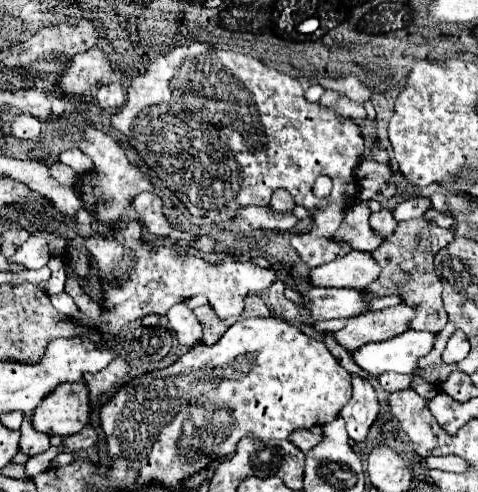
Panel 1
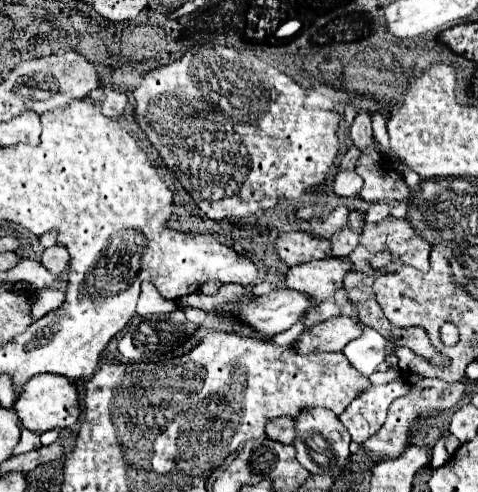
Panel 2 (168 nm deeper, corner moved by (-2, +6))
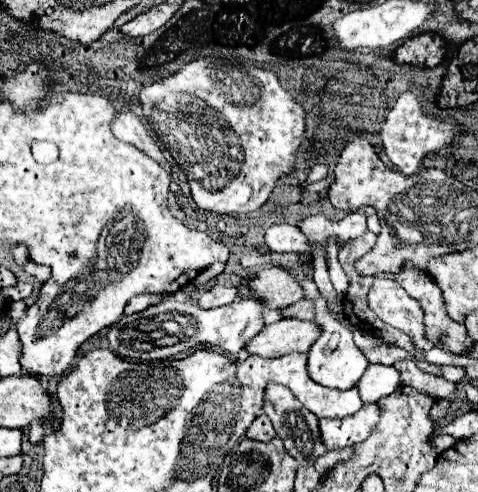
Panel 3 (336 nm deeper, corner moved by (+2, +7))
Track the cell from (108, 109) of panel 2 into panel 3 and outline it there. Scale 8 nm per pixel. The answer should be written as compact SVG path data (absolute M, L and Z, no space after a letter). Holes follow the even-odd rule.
M120 111L118 117L116 117L116 121L112 123L112 131L114 131L114 135L116 135L120 141L138 145L138 149L140 149L142 153L146 153L148 157L152 157L154 161L158 161L158 163L170 173L170 177L178 183L178 175L176 175L176 173L172 171L172 167L168 165L160 143L150 135L150 131L144 127L144 123L140 121L140 117L136 117L134 113L124 113L124 111Z

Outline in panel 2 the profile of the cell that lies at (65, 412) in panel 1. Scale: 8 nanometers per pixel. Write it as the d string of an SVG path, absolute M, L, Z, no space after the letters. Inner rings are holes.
M40 374L24 384L24 392L18 396L14 410L24 428L32 432L46 432L46 430L64 430L78 422L82 408L80 408L80 394L74 380L58 376L58 374Z

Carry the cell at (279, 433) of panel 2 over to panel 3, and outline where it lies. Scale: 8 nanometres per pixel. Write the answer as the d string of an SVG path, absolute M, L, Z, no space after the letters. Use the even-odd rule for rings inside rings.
M262 413L260 417L256 417L256 421L252 421L252 425L248 427L248 433L244 435L246 439L256 439L256 441L270 441L276 435L270 419Z

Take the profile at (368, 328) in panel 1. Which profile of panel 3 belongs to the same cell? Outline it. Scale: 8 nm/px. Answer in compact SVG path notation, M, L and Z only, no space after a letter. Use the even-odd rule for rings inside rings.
M282 319L264 329L244 345L250 355L260 357L282 357L286 353L298 351L308 353L312 343L318 339L318 327L312 321Z

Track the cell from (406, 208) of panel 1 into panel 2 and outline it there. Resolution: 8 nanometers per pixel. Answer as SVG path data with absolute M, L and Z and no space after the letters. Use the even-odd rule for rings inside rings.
M376 202L366 210L366 222L380 222L384 218L388 218L392 206L386 202Z

